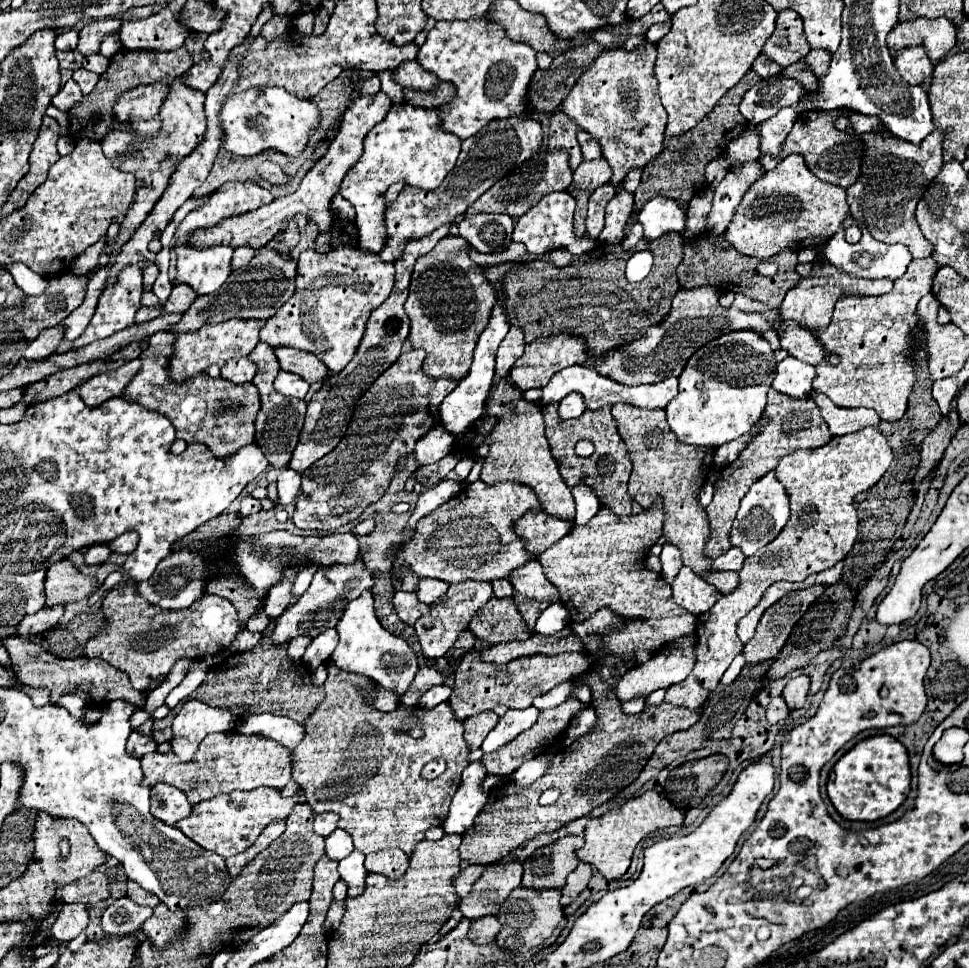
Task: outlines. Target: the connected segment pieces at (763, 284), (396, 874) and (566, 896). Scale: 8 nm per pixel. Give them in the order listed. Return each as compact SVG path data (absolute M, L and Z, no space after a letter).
M704 232L704 234L700 234L700 238L696 242L684 246L684 260L680 262L676 276L678 276L678 282L682 288L716 286L720 292L734 292L734 294L740 292L748 298L762 302L768 308L778 308L782 304L786 292L792 290L800 282L800 276L794 270L798 264L798 258L792 248L784 248L782 252L772 256L770 262L778 264L778 272L772 278L760 276L756 272L756 266L760 264L760 260L740 254L736 248L732 248L732 244L726 240L724 234Z
M398 848L378 850L366 855L365 868L368 872L384 874L388 878L400 878L406 872L406 862L408 862L408 856Z
M580 862L580 864L578 864L578 868L576 868L576 870L568 876L566 886L562 888L562 898L560 898L560 904L562 904L562 906L572 904L572 902L578 898L578 894L580 894L580 892L588 886L590 878L592 878L592 868L590 868L588 864Z

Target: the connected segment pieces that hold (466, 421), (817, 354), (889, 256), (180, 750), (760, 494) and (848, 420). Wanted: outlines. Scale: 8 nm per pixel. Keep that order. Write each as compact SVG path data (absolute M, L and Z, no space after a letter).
M502 294L498 296L498 304L494 306L492 310L492 316L490 316L490 324L488 328L480 334L480 340L476 344L476 350L474 350L474 360L472 360L472 368L470 372L458 382L458 386L444 398L444 402L440 404L440 418L442 418L442 424L446 426L446 430L450 434L460 434L460 432L466 432L466 428L470 428L470 424L482 416L482 406L484 406L484 400L488 396L488 390L492 386L492 378L495 376L496 365L496 353L500 342L504 340L504 336L508 334L508 322L504 322L504 310L502 310Z
M776 324L782 348L788 350L794 358L800 358L802 362L808 362L812 366L818 366L820 362L838 364L840 356L826 352L826 348L812 336L810 332L804 332L804 328L796 328L796 324Z
M846 218L842 228L824 244L824 248L820 250L820 256L826 258L832 266L836 266L838 270L846 272L848 276L856 276L856 278L868 278L868 280L876 280L876 278L890 278L890 280L896 280L900 278L910 260L912 260L912 254L908 252L908 248L904 244L896 244L896 246L890 246L890 244L884 244L884 242L878 242L870 236L870 232L862 230L862 238L856 242L856 244L850 244L846 242L846 236L844 236L844 230L854 226L856 220L852 218Z
M188 700L182 704L180 712L174 718L172 730L172 750L182 760L188 762L194 758L200 742L218 730L232 730L234 720L230 710L212 708L200 700Z
M770 470L758 482L754 482L752 488L748 490L748 494L742 498L734 526L730 530L732 546L742 548L744 556L752 556L758 548L766 546L770 540L774 540L780 534L780 530L786 526L788 518L790 518L788 492L782 486L782 482L776 478L776 470Z
M812 390L812 400L814 404L820 408L822 418L826 420L830 432L834 436L844 436L850 432L858 432L866 426L878 426L880 424L880 416L876 416L876 412L872 412L870 408L840 408L836 406L828 396Z

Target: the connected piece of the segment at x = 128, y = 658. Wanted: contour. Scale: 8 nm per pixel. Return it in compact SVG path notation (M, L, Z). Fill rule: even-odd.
M116 586L102 600L108 626L88 640L84 654L88 658L104 658L118 670L124 670L136 690L148 690L150 684L168 676L180 658L200 658L202 654L218 654L226 650L240 632L236 608L214 594L196 600L192 608L180 612L160 612L146 600L140 600L136 586Z

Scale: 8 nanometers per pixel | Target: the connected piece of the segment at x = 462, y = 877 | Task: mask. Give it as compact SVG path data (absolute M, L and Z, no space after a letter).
M470 864L466 870L462 870L462 872L458 874L458 878L454 880L454 886L456 886L456 894L458 894L458 898L464 898L464 896L472 890L474 882L482 876L482 872L484 872L484 866Z

